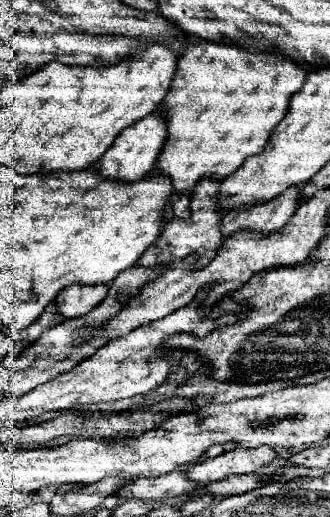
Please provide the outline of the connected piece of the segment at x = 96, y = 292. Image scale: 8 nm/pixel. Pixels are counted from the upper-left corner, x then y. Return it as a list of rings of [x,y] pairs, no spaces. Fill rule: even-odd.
[[[71,285],[60,292],[54,300],[54,310],[62,314],[64,320],[68,316],[82,316],[84,312],[90,312],[100,300],[104,300],[108,292],[108,286],[98,285]]]

